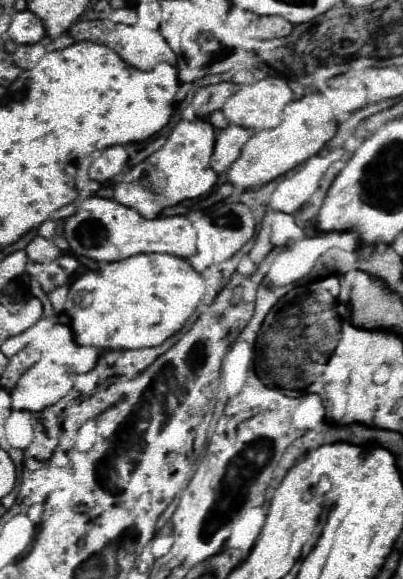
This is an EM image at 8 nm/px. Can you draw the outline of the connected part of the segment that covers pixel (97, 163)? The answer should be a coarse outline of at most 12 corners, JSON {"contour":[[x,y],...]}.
{"contour":[[108,146],[92,162],[88,176],[100,182],[126,168],[128,152]]}

